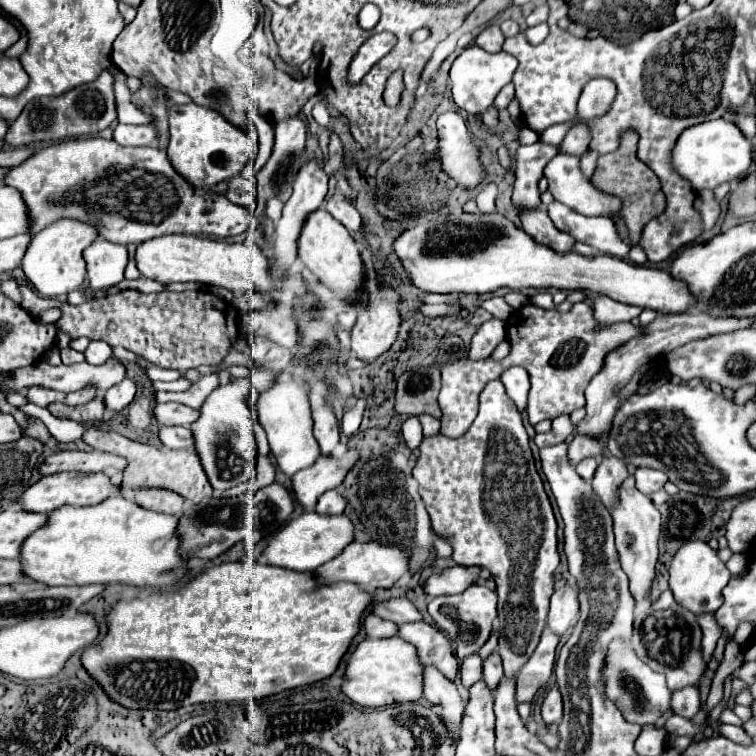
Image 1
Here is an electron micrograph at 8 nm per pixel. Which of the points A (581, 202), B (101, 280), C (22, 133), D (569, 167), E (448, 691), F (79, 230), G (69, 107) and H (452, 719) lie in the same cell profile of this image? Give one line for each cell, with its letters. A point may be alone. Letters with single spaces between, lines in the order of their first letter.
A D
B
C G
E H
F

